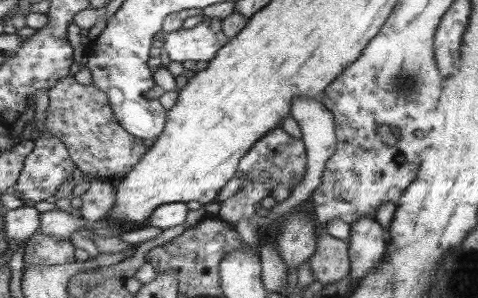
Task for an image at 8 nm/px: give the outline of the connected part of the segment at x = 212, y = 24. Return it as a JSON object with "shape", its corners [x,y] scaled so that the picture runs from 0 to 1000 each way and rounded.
{"shape":[[[427,60],[400,97],[374,97],[343,117],[349,188],[362,208],[437,208],[446,205],[456,168],[471,154],[481,128],[467,104],[467,74],[458,60]]]}

